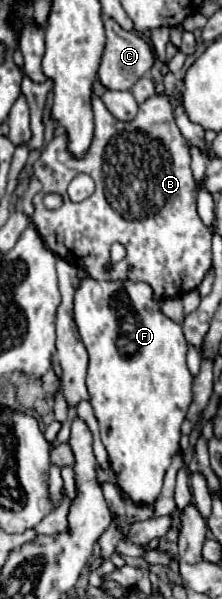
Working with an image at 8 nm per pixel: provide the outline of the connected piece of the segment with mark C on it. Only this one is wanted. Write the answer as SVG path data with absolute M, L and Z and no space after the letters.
M105 18L105 34L107 34L107 42L105 42L103 60L99 66L99 80L105 88L129 90L135 84L135 80L139 80L153 66L153 60L155 60L153 50L137 32L123 30L113 18Z

